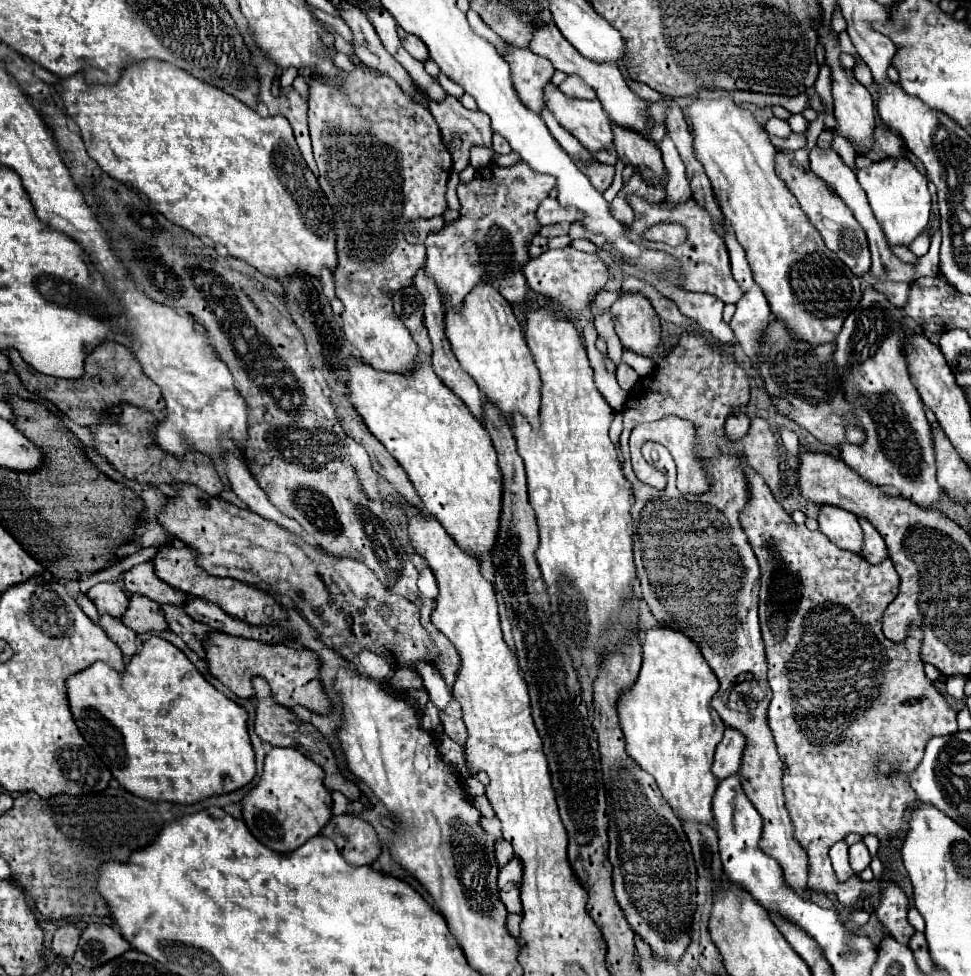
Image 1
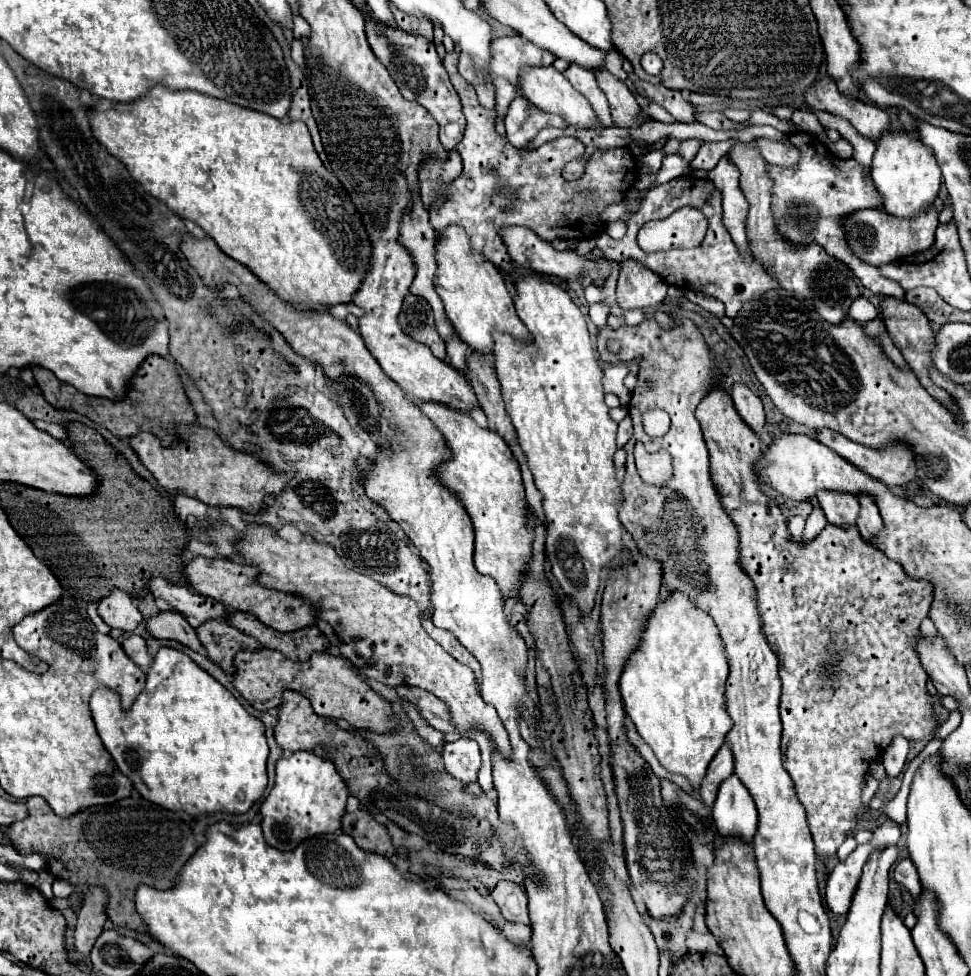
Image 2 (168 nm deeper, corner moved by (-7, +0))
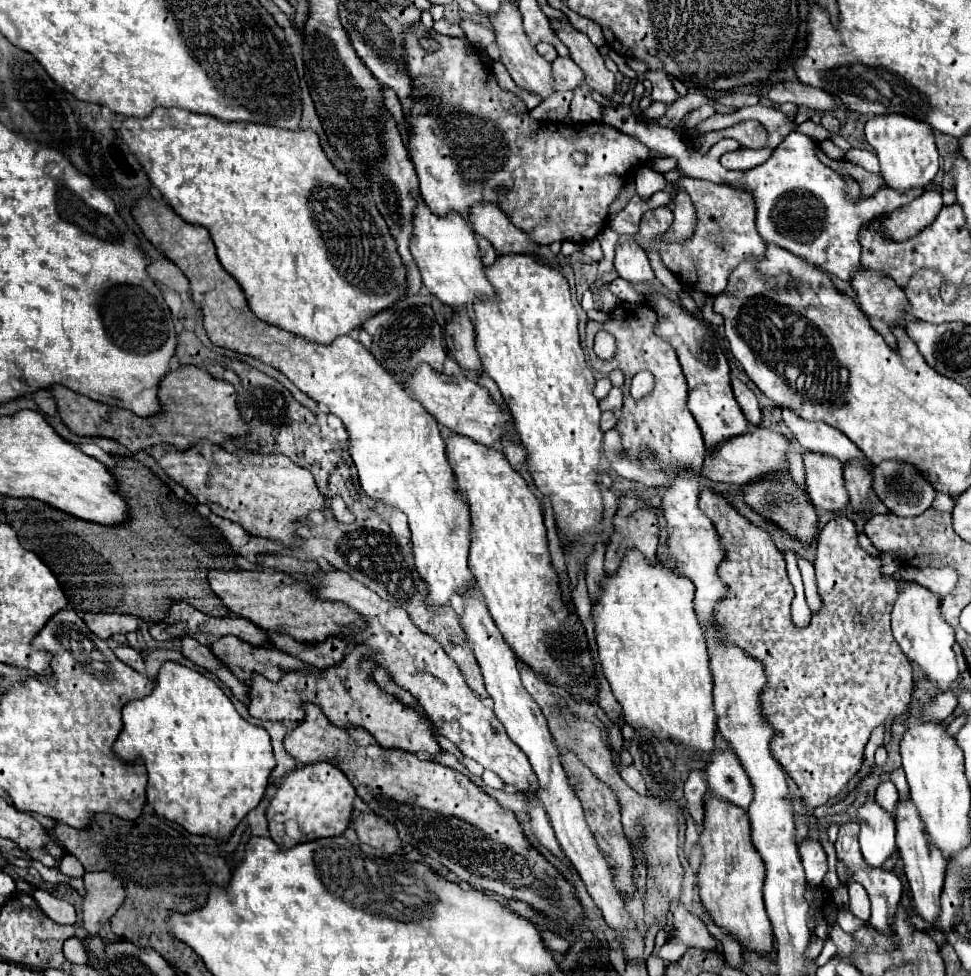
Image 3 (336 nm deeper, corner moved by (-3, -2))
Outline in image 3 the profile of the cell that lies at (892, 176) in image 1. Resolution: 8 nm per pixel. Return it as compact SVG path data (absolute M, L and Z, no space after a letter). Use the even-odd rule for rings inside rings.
M880 115L874 119L868 119L866 123L866 141L874 147L882 175L888 183L888 187L906 191L910 187L926 187L934 175L938 173L938 147L934 141L934 131L930 125L904 117L904 115Z

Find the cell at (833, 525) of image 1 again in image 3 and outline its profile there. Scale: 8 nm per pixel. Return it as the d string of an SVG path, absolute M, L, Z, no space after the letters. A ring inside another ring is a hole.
M804 453L806 487L814 507L818 509L842 509L848 505L848 493L842 479L842 463L830 455Z

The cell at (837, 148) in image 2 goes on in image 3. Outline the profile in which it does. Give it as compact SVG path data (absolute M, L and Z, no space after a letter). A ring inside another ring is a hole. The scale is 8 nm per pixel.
M850 149L846 151L846 159L854 165L860 165L864 167L866 171L872 171L872 173L878 173L880 171L880 163L878 163L878 157L870 151L860 151L860 149Z

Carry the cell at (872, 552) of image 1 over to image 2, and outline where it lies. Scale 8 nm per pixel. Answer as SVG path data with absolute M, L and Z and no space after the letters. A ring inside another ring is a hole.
M862 495L860 499L860 517L858 517L858 531L862 535L864 541L872 541L874 537L878 537L878 533L882 533L882 517L878 513L878 507L874 505L872 497Z

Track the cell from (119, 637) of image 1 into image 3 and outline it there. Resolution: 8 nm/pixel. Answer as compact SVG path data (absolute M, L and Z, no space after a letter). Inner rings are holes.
M120 645L120 647L114 649L114 655L120 661L124 661L126 665L130 665L132 669L136 669L138 673L144 673L144 659L142 659L142 655L136 649L132 649L128 645Z

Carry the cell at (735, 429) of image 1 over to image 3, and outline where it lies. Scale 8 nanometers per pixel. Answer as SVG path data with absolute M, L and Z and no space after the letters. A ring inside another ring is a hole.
M732 379L732 387L734 387L736 401L738 401L744 417L748 419L748 423L758 425L760 423L760 407L758 407L758 399L752 393L752 389L746 387L740 379Z

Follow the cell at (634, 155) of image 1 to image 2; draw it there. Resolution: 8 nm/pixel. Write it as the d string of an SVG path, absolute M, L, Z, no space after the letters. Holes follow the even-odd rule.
M596 73L598 87L604 91L610 103L610 115L616 127L622 129L634 129L642 125L640 111L642 107L636 103L634 95L628 91L624 83L620 83L612 73Z

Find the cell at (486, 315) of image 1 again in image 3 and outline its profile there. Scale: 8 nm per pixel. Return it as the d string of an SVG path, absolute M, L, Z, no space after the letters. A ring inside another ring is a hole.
M418 197L418 207L414 209L412 225L414 231L410 239L410 251L420 269L422 283L432 295L436 295L444 305L448 305L454 311L462 307L472 307L472 303L480 295L492 297L492 285L484 275L478 243L474 239L476 233L462 215L450 211L448 215L438 217L426 207L422 197Z

